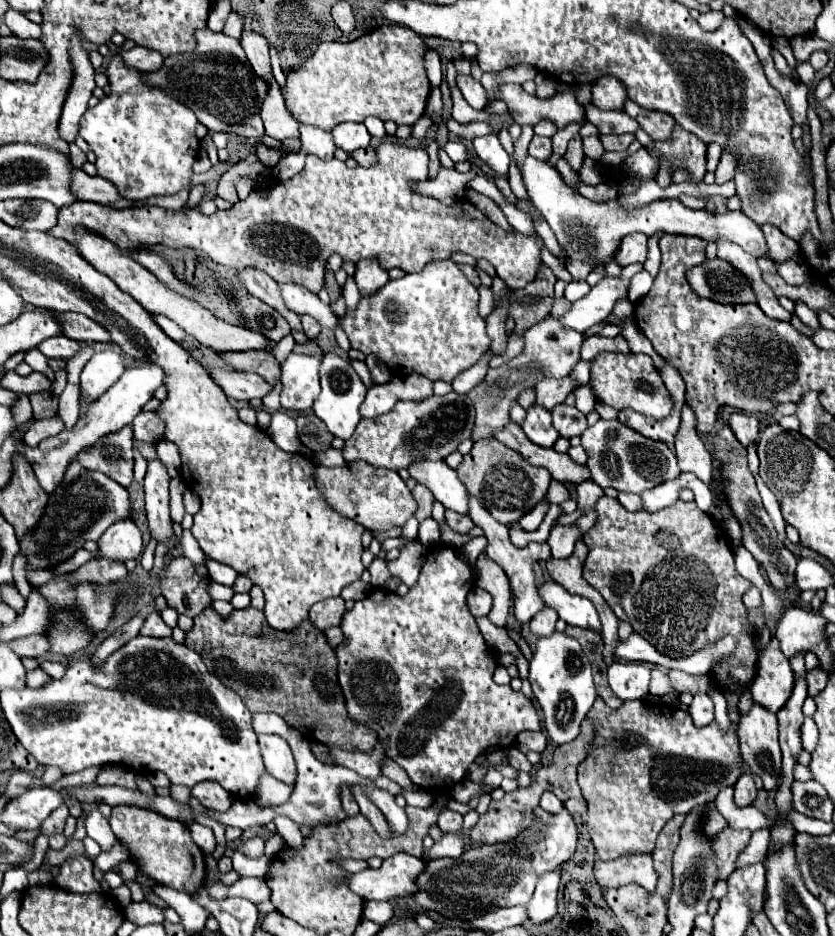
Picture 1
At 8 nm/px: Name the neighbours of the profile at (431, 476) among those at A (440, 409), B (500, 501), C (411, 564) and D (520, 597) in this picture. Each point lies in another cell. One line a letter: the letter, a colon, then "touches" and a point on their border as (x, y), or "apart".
A: touches (424, 459)
B: touches (461, 481)
C: apart
D: touches (468, 503)

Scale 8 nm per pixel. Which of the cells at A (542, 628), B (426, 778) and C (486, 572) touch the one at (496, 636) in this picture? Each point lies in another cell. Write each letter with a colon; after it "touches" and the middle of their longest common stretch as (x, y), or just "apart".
A: apart
B: touches (483, 638)
C: touches (494, 623)

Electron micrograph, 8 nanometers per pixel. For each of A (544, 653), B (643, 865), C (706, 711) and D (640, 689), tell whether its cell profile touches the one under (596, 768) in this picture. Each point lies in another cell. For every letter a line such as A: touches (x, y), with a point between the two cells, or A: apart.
A: touches (591, 706)
B: touches (622, 857)
C: touches (693, 720)
D: touches (634, 699)

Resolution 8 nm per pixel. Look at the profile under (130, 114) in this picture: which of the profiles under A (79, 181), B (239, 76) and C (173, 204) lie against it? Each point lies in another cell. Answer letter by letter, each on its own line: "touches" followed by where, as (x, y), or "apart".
A: touches (115, 187)
B: touches (171, 97)
C: touches (166, 194)

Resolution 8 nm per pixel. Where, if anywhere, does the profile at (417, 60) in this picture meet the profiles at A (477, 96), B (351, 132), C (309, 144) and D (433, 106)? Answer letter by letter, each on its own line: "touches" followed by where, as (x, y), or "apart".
A: apart
B: touches (346, 121)
C: touches (315, 125)
D: touches (427, 100)

